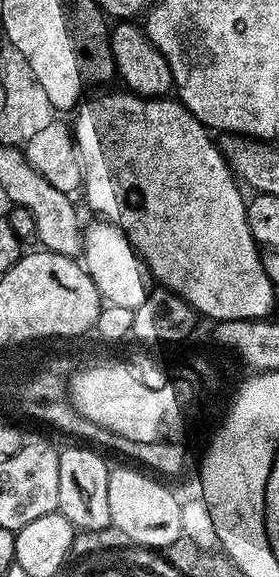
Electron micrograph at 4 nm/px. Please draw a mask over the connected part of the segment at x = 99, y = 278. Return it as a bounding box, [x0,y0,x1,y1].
[83,222,151,308]

